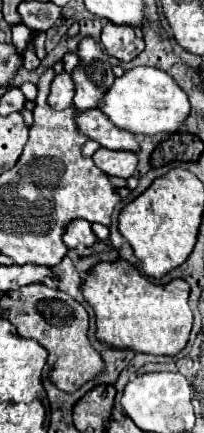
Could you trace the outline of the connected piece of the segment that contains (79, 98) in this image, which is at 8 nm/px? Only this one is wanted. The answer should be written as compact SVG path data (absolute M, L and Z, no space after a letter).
M82 38L76 52L80 56L80 64L72 72L76 84L74 104L78 110L98 108L106 88L116 80L110 56L92 38Z

